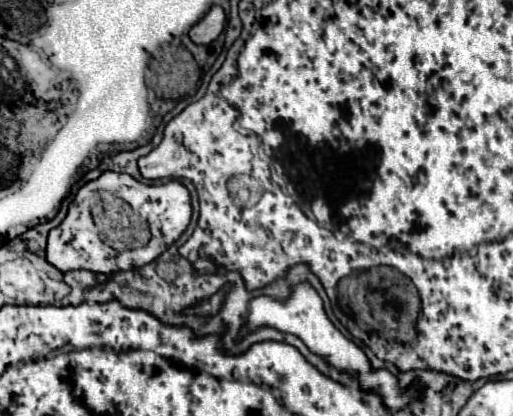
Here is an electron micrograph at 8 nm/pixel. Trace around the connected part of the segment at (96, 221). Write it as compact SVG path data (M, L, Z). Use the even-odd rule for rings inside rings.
M106 171L98 179L89 181L79 189L68 209L66 221L50 231L46 259L64 273L72 269L88 269L108 275L116 271L136 269L162 255L188 227L190 217L190 193L182 183L168 181L164 185L144 185L126 173ZM98 235L104 235L104 241L116 251L108 251L108 245L102 243ZM124 247L134 251L118 253Z

